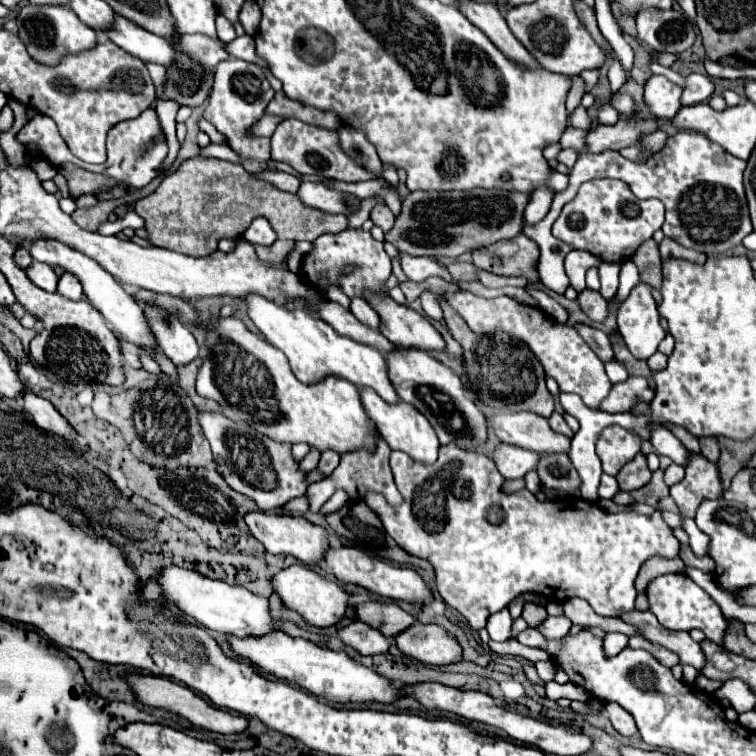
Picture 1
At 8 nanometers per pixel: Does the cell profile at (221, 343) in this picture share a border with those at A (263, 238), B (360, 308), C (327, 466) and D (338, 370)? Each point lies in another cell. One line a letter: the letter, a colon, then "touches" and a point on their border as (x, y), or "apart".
A: apart
B: apart
C: touches (332, 451)
D: touches (297, 377)

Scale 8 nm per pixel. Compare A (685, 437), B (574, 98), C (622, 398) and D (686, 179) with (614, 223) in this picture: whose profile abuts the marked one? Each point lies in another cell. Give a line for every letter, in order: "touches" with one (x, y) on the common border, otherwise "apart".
A: apart
B: apart
C: apart
D: touches (605, 177)

